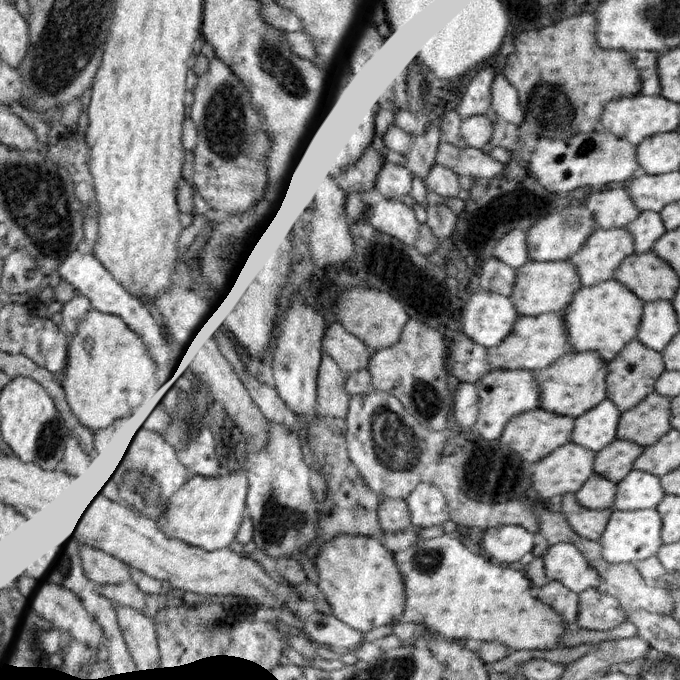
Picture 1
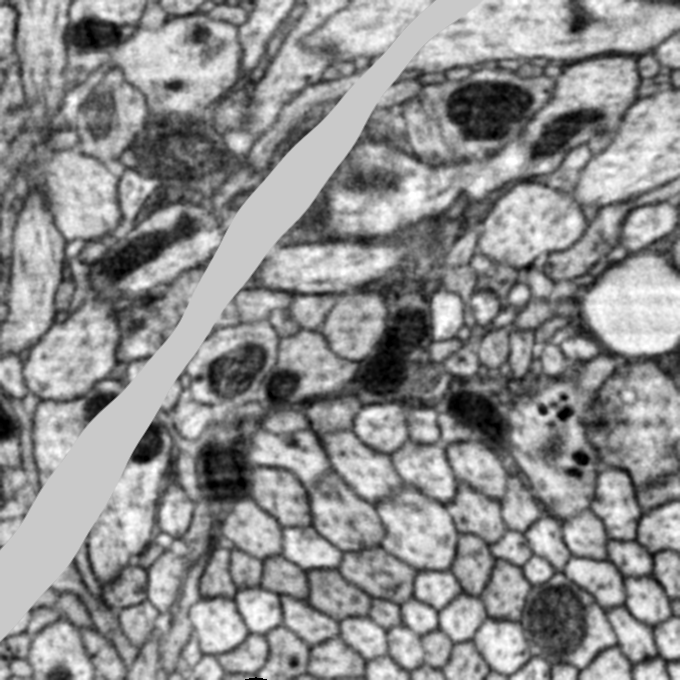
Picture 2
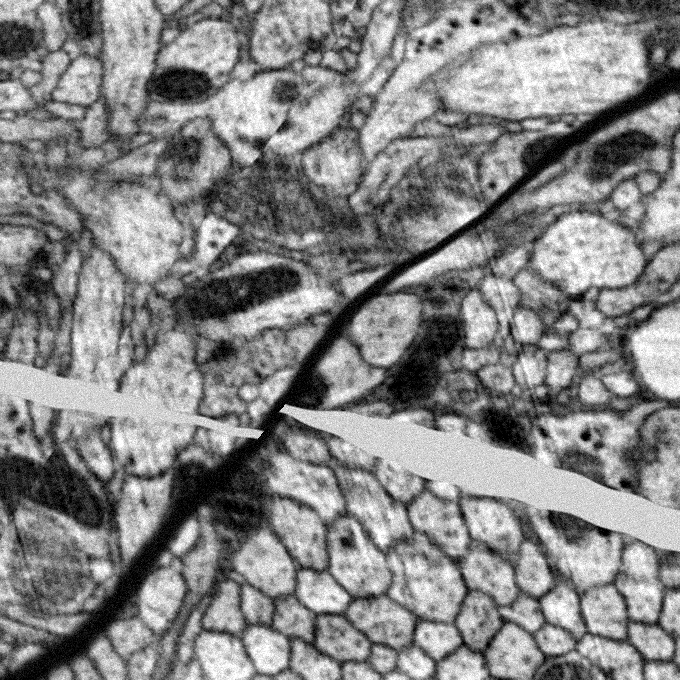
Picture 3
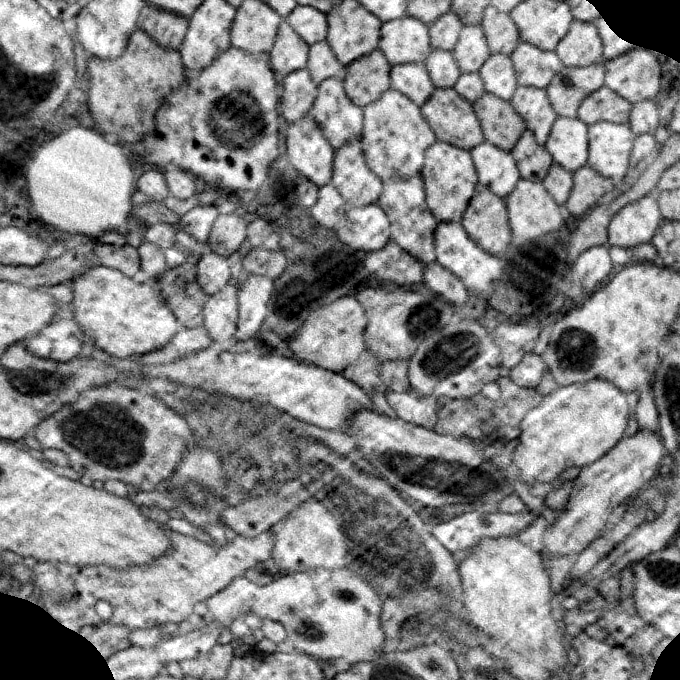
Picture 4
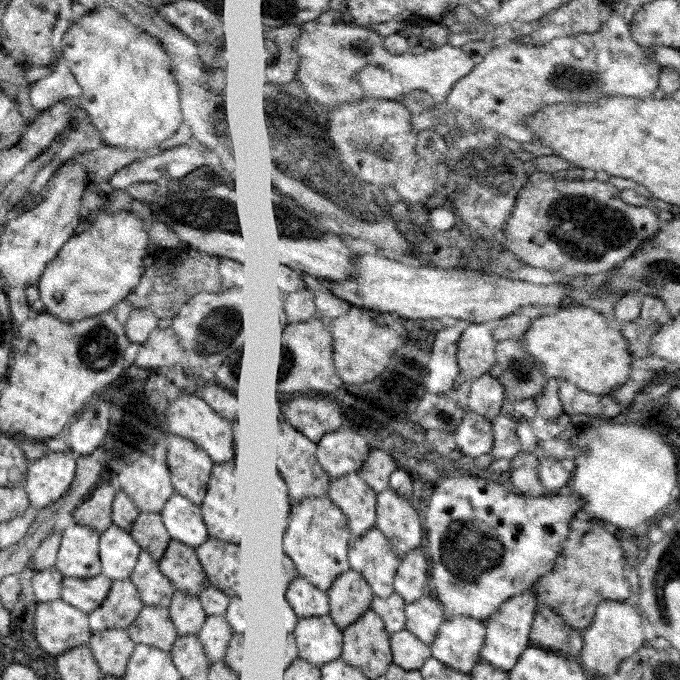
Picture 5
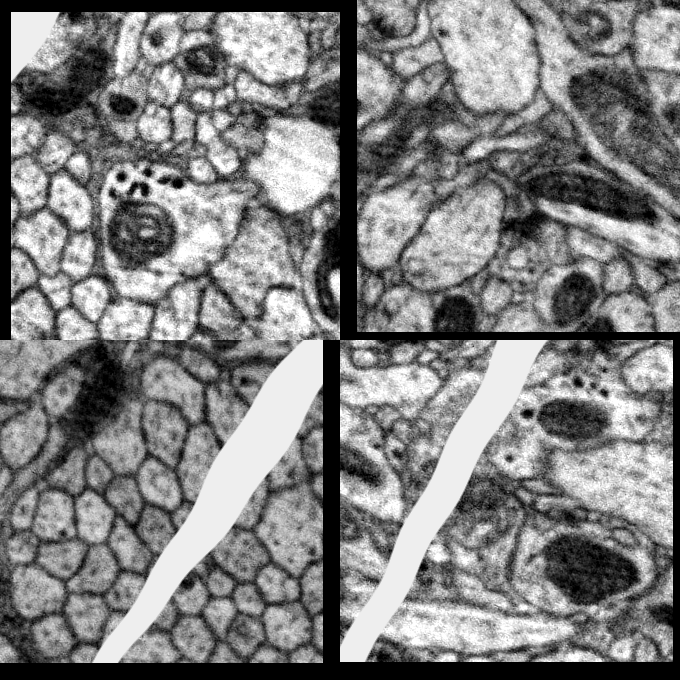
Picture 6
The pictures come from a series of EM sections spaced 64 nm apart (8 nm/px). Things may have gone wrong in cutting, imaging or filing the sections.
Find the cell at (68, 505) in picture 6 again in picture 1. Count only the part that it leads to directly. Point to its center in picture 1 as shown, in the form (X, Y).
(631, 536)

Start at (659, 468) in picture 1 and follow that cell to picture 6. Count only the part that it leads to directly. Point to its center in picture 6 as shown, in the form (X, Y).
(134, 555)

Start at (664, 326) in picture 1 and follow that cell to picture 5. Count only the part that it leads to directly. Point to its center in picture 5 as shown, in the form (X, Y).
(306, 601)

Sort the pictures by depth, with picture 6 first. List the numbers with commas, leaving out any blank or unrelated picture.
6, 5, 4, 3, 2, 1

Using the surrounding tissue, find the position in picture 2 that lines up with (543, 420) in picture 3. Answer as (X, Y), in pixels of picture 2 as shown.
(512, 397)

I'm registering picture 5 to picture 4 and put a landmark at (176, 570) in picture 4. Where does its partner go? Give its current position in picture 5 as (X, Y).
(505, 96)

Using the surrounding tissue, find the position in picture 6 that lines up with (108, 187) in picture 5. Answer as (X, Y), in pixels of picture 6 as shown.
(468, 159)

